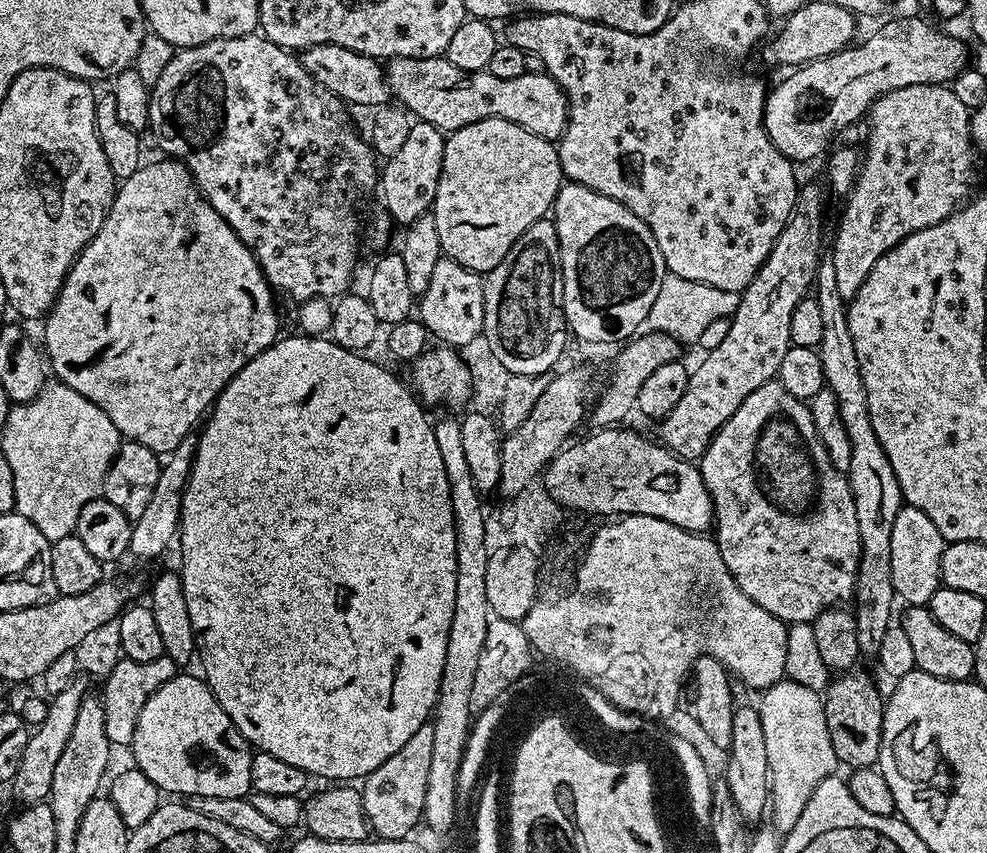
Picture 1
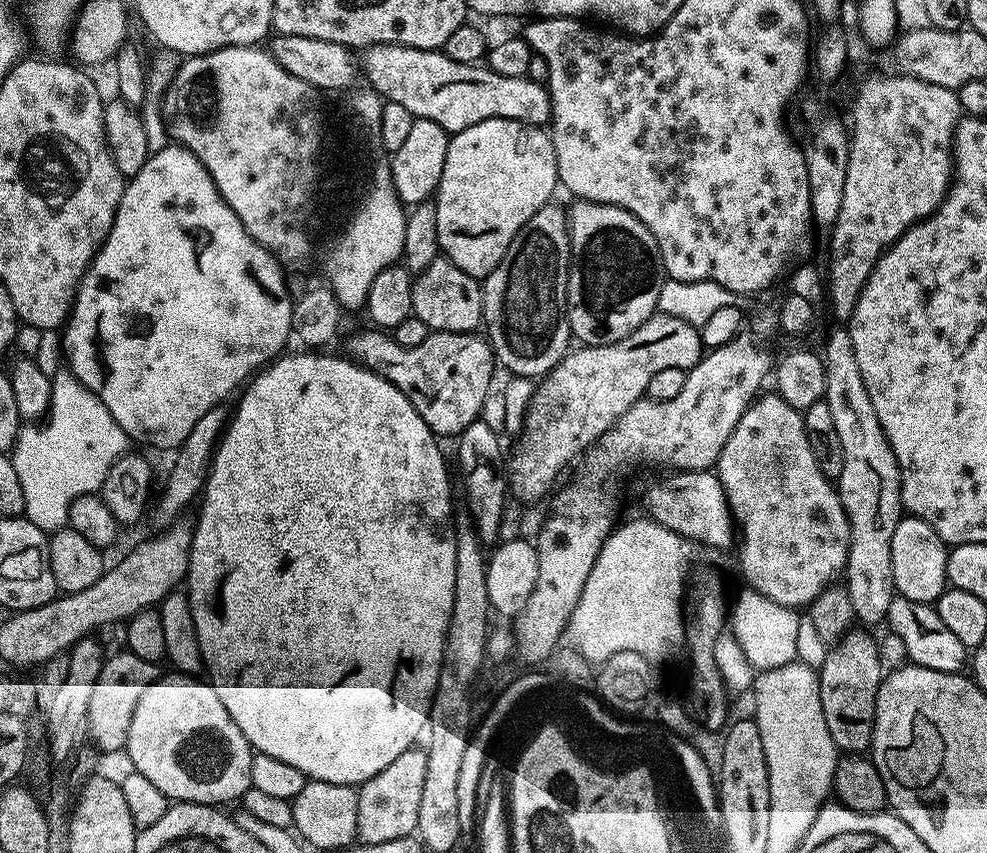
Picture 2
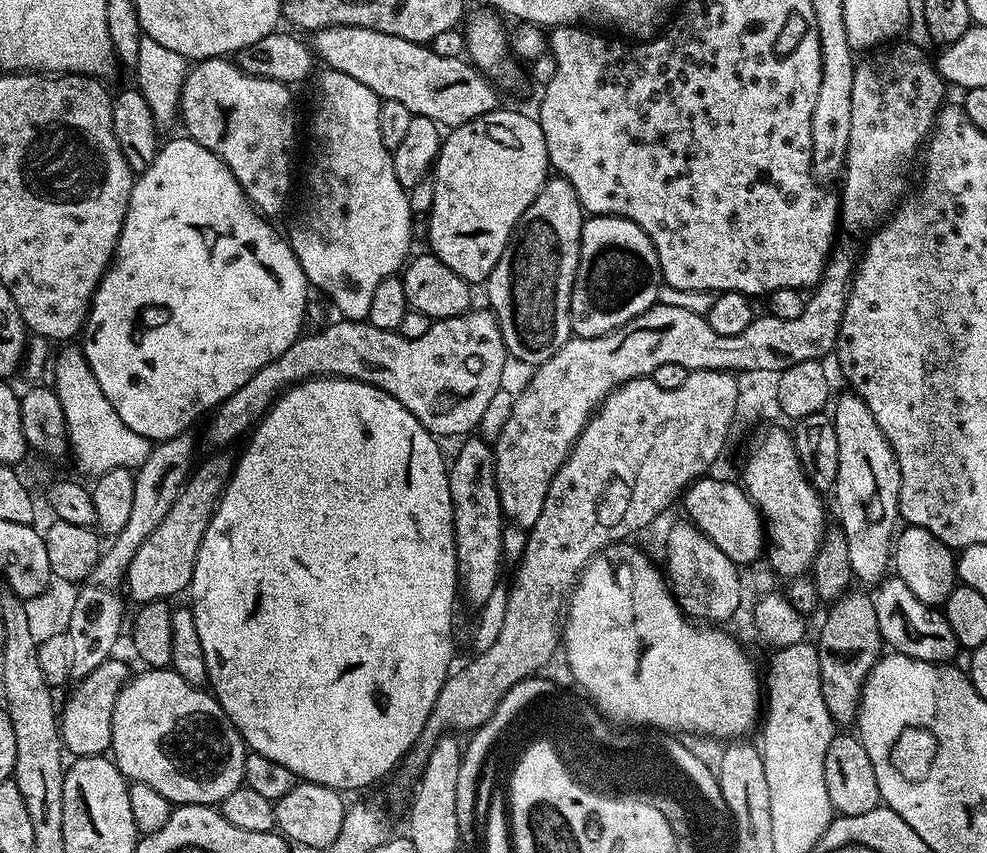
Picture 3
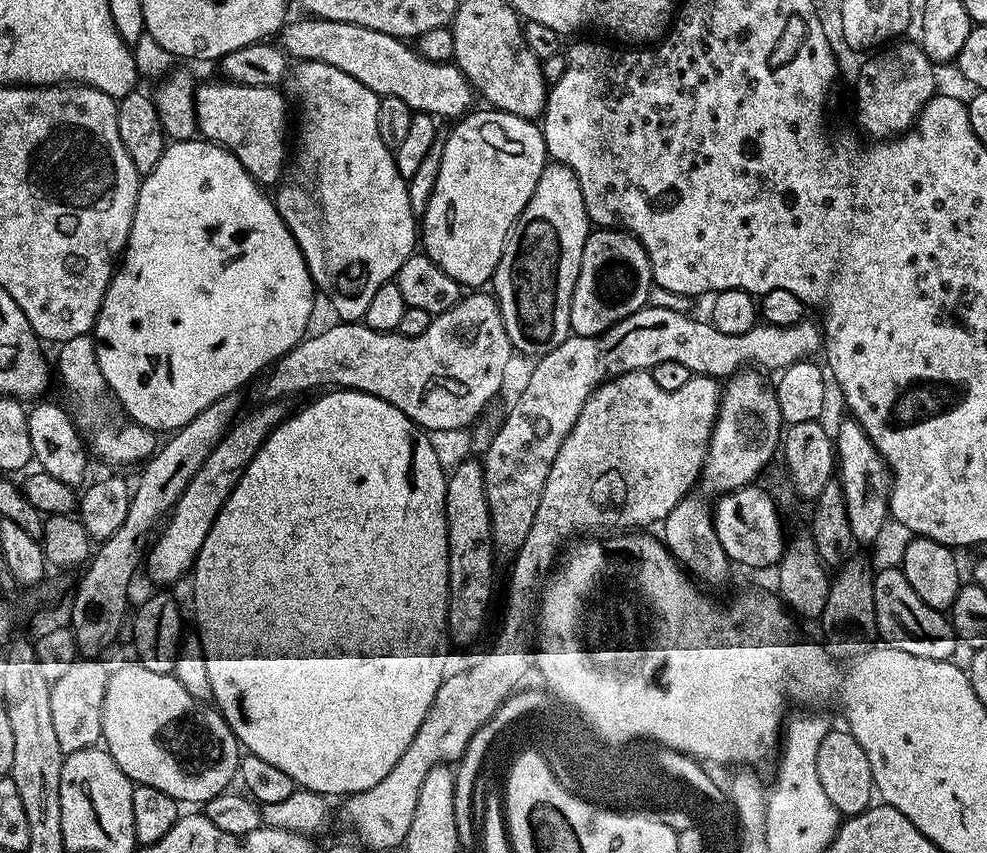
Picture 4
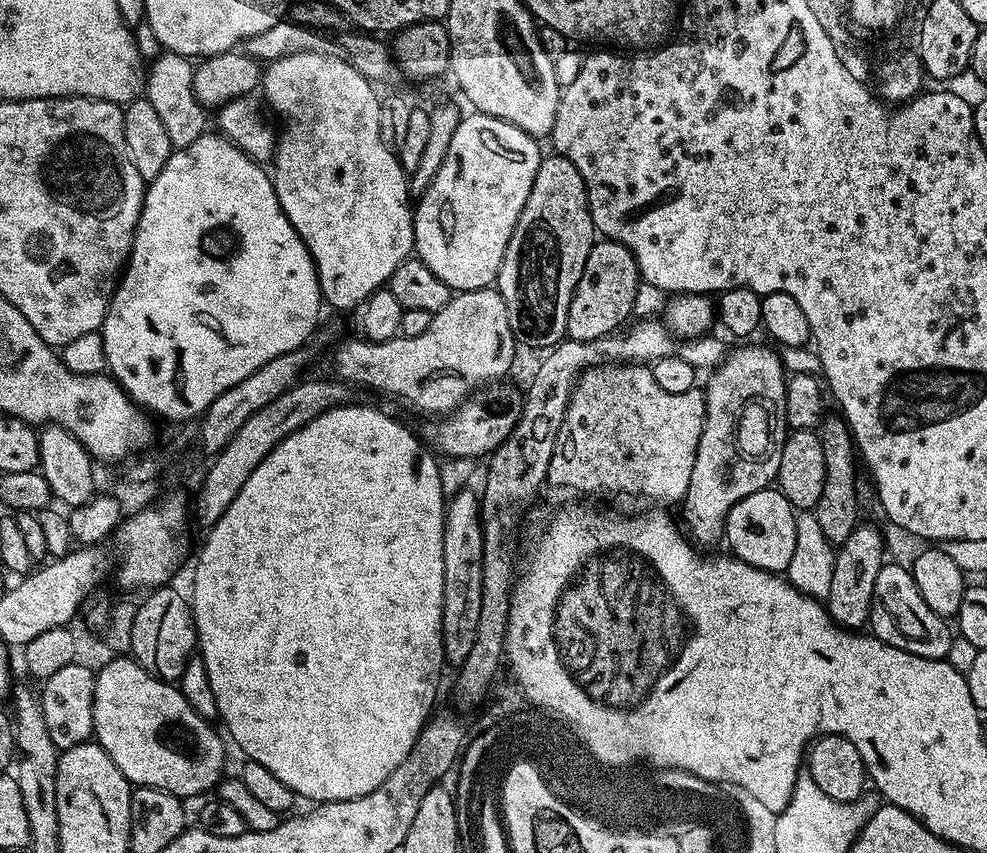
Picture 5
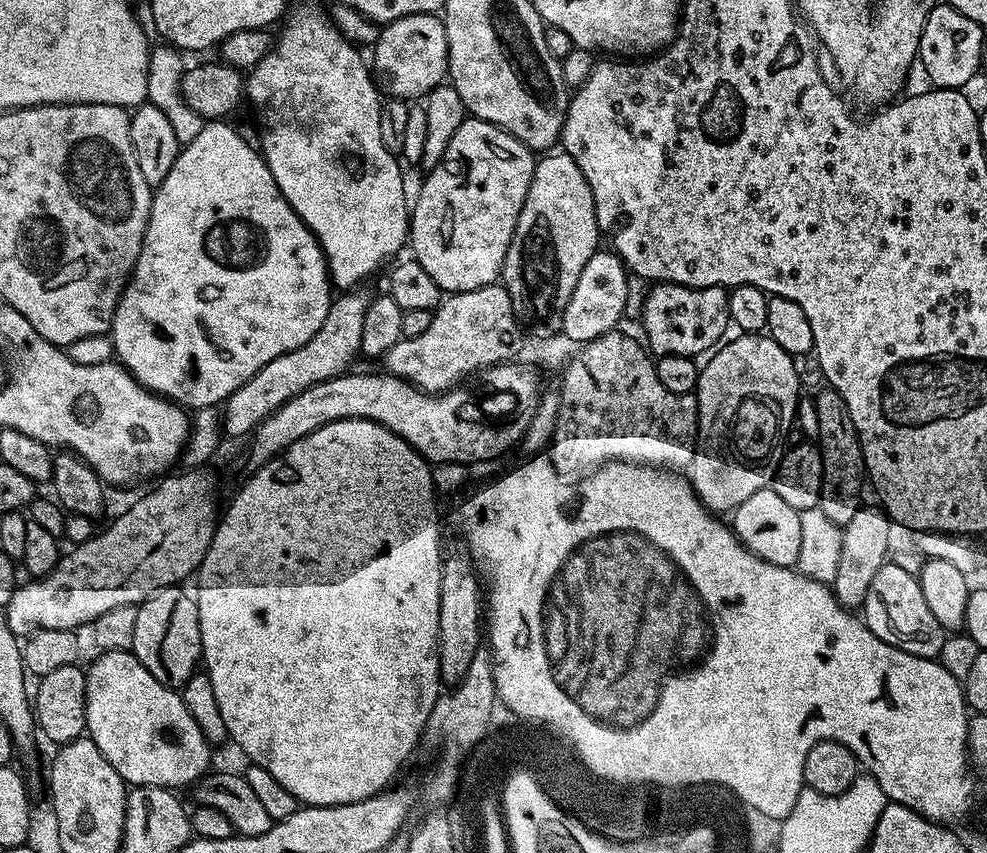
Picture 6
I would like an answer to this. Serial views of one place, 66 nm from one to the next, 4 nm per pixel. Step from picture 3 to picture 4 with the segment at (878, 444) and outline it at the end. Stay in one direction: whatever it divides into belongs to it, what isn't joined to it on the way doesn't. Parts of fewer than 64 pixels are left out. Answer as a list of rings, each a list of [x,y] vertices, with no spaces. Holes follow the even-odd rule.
[[[845,418],[834,428],[834,447],[838,459],[838,482],[846,498],[846,514],[850,514],[850,530],[853,541],[871,545],[878,538],[882,524],[889,520],[890,494],[892,493],[892,473],[882,454],[870,442],[866,430],[857,420]]]

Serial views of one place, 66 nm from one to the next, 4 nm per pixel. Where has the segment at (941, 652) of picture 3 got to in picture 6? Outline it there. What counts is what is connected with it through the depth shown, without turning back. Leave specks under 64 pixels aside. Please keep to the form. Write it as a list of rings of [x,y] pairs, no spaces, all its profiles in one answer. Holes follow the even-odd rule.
[[[889,562],[874,574],[874,582],[870,582],[870,590],[862,605],[862,619],[875,636],[890,646],[898,646],[898,650],[929,658],[940,655],[946,637],[944,628],[938,618],[934,618],[930,606],[926,606],[919,579],[900,564]]]

